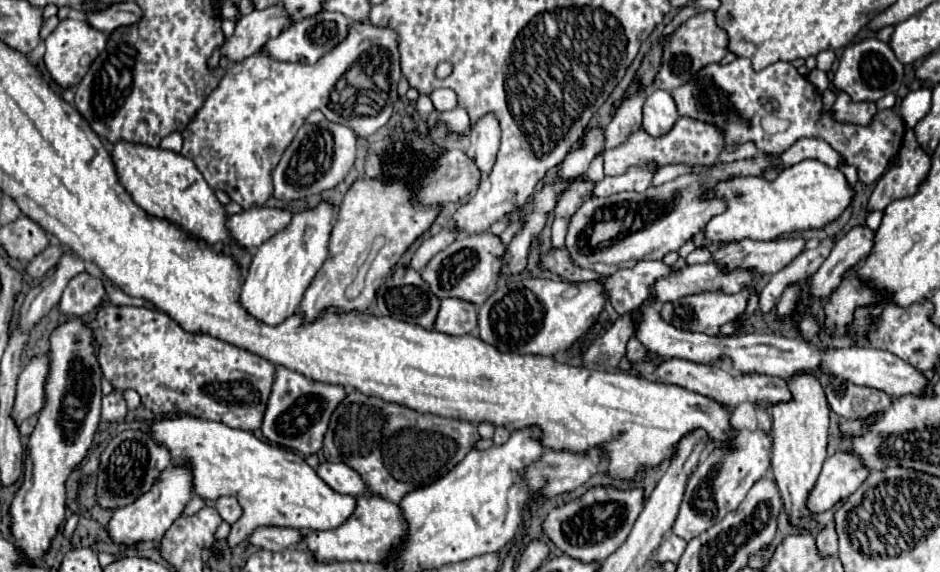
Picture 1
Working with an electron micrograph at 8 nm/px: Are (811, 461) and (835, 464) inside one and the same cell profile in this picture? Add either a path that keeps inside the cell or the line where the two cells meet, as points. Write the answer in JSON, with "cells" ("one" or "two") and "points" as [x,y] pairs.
{"cells":"two","points":[[815,514],[808,507],[808,499],[812,489],[816,486],[816,481],[827,458]]}

